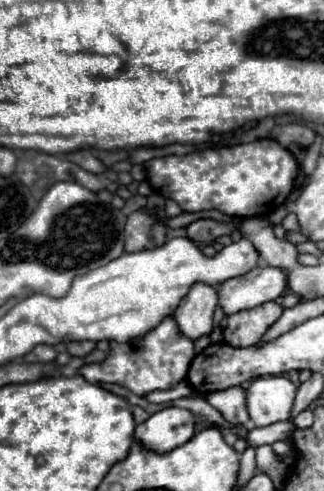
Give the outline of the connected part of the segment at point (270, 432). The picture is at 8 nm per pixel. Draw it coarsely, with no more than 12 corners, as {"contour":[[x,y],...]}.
{"contour":[[292,421],[272,423],[248,431],[252,447],[272,445],[288,439]]}

